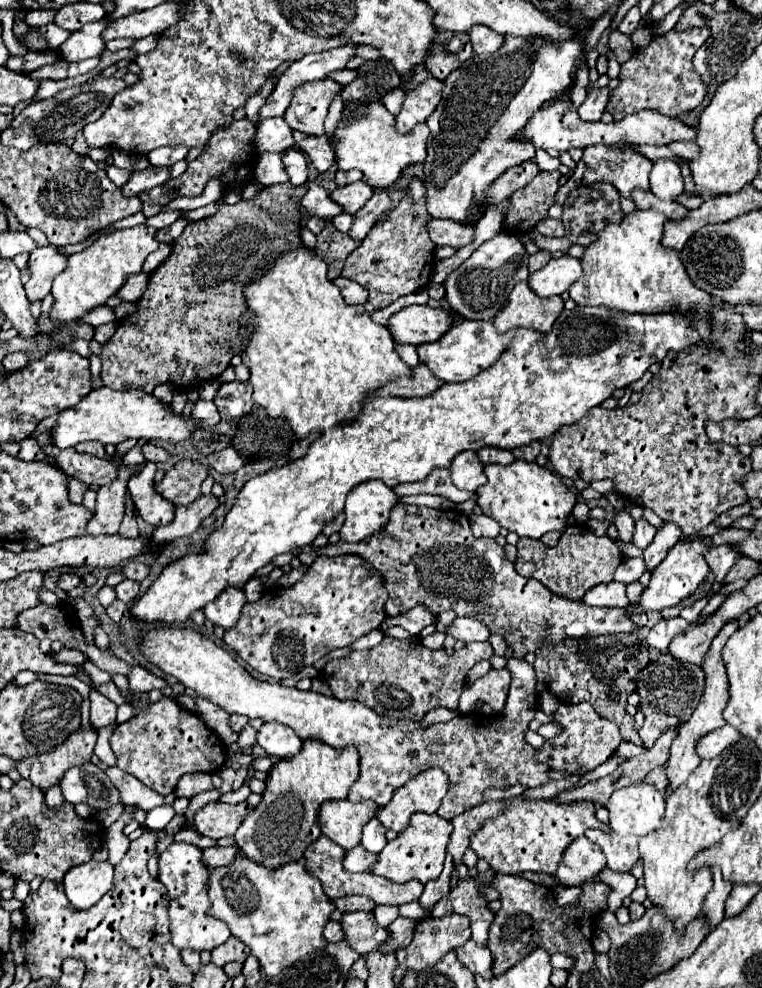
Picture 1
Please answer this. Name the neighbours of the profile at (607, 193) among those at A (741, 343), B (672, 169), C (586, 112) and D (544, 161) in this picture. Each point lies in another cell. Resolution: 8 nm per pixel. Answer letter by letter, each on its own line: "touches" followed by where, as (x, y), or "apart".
A: touches (603, 229)
B: apart
C: apart
D: apart

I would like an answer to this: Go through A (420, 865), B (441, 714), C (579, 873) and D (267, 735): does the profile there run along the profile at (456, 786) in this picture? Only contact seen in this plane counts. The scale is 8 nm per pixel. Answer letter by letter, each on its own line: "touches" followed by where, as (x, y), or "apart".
A: touches (443, 817)
B: touches (438, 722)
C: apart
D: touches (287, 726)

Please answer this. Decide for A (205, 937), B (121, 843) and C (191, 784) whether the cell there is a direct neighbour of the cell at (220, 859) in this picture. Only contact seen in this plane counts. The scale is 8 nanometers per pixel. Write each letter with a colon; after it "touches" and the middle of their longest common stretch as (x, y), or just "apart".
A: touches (204, 862)
B: apart
C: apart

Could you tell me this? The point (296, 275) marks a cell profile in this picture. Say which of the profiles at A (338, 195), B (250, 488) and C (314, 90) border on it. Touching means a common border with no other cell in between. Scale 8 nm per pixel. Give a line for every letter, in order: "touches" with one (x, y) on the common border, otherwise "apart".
A: apart
B: touches (351, 421)
C: apart

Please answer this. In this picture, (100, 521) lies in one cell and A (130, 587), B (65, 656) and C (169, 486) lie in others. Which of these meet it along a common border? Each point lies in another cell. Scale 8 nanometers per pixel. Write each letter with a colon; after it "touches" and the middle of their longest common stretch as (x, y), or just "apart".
A: apart
B: apart
C: apart

